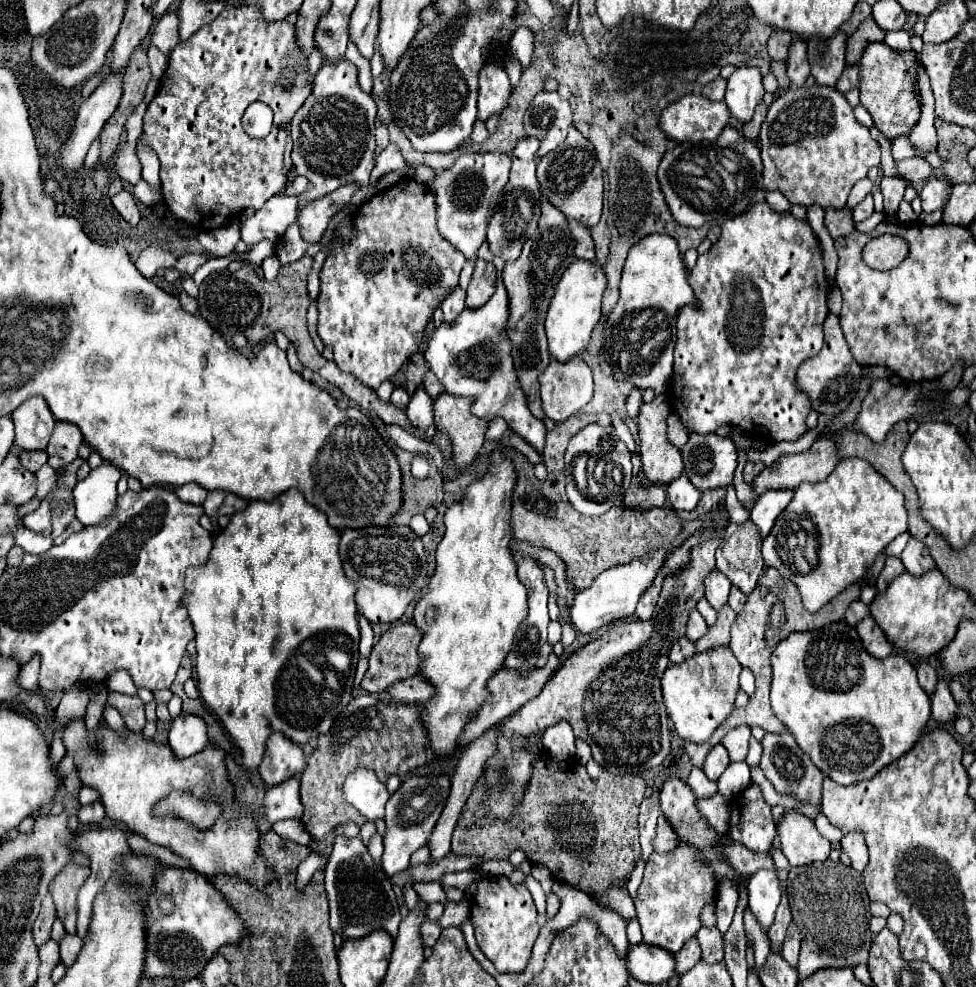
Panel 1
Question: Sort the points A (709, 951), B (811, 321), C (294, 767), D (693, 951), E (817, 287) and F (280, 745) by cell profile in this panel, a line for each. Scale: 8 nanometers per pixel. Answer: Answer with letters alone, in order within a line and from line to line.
A
B E
C F
D

